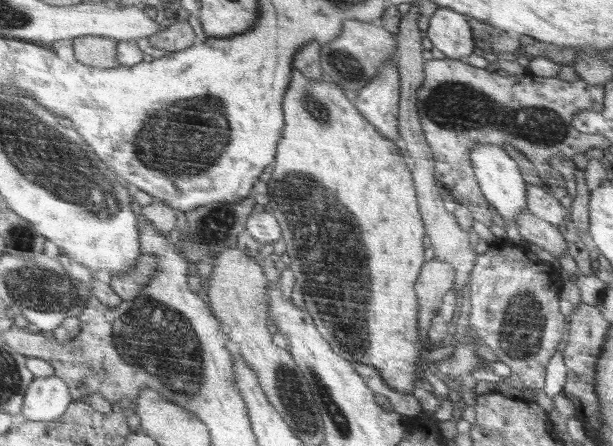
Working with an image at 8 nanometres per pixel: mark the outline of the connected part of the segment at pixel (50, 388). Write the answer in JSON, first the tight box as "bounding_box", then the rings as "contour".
{"bounding_box":[19,374,73,422],"contour":[[[55,374],[46,378],[35,378],[27,389],[19,419],[44,422],[63,416],[70,407],[70,402],[73,402],[70,398],[71,392],[68,392],[68,386],[64,382]]]}

